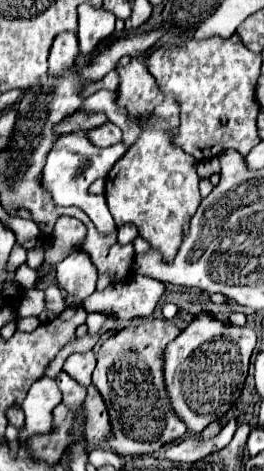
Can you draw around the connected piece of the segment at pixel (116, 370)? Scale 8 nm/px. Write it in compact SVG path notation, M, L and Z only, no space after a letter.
M146 318L138 322L136 326L128 326L116 334L112 334L98 352L98 364L92 374L92 384L98 388L100 396L106 402L108 416L110 416L110 432L112 438L108 438L108 446L118 454L150 454L154 450L160 450L162 446L182 438L186 434L186 424L176 416L168 402L168 392L164 384L164 362L162 354L176 336L180 334L180 328L164 318Z

